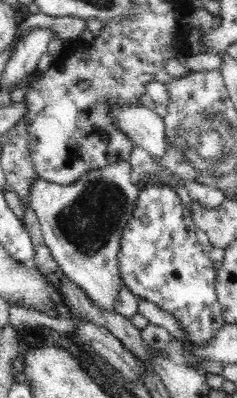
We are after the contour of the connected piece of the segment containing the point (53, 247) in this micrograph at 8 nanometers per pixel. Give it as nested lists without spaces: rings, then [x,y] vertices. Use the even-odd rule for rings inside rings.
[[[130,160],[127,161],[117,161],[113,165],[105,165],[99,167],[99,169],[89,169],[85,171],[81,177],[77,178],[77,181],[74,181],[71,185],[59,185],[43,180],[39,174],[35,174],[34,180],[30,185],[30,207],[37,215],[37,219],[41,228],[41,233],[45,242],[45,245],[48,245],[49,252],[51,257],[55,261],[55,264],[61,266],[61,272],[65,273],[66,277],[69,277],[69,280],[73,282],[74,285],[79,286],[79,288],[85,291],[85,294],[89,294],[89,300],[93,306],[97,306],[101,312],[116,312],[116,302],[119,298],[119,289],[122,285],[122,276],[120,272],[120,264],[118,261],[118,255],[120,251],[121,237],[125,225],[130,220],[131,215],[133,215],[133,208],[138,198],[138,193],[140,192],[137,184],[131,181],[131,164]]]

